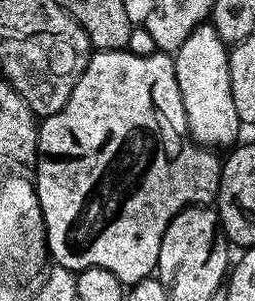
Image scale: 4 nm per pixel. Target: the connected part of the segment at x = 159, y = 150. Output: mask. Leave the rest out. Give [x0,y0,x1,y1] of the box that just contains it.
[33,49,223,285]

